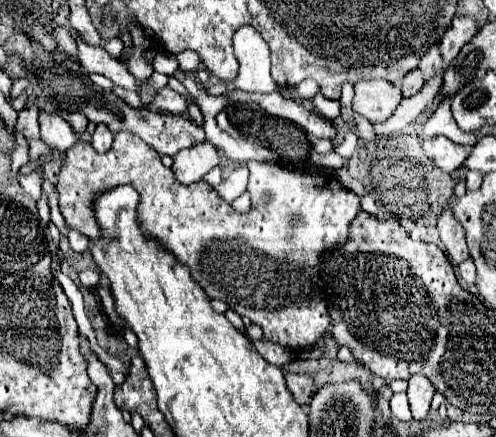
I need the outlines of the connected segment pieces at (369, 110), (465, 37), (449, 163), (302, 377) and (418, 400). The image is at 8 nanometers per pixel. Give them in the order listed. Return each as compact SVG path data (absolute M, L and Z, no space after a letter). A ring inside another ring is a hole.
M360 80L354 90L352 110L372 124L386 122L402 100L400 90L384 80Z
M456 16L452 20L450 30L446 30L446 34L440 40L440 54L444 62L450 64L458 56L460 48L468 44L470 38L474 38L474 34L476 34L474 20L470 16Z
M446 136L424 140L422 146L424 146L426 156L444 172L454 172L456 168L460 168L466 162L466 158L472 154L472 148L474 148L474 146L460 146Z
M286 374L286 382L290 386L290 392L294 394L298 404L306 404L310 390L312 390L312 378L308 374Z
M414 374L410 380L408 380L408 400L410 400L410 410L412 410L412 416L416 420L424 420L426 414L428 414L428 408L430 408L430 400L434 396L434 386L428 382L426 376L422 374Z

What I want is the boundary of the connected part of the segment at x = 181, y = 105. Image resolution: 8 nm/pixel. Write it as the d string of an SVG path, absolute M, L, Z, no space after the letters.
M164 86L164 88L154 90L152 104L156 108L166 110L166 112L172 112L172 114L186 112L186 100L184 100L184 96L180 96L178 92L174 92L170 86Z

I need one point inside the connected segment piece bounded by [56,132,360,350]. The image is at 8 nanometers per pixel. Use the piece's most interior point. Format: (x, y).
(264, 263)

